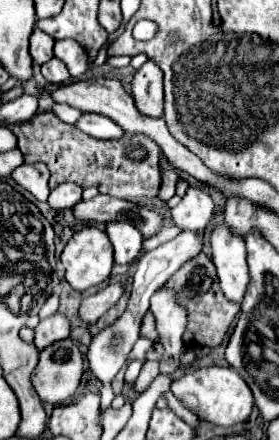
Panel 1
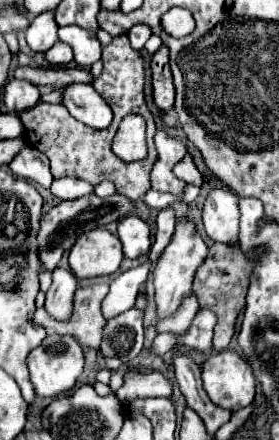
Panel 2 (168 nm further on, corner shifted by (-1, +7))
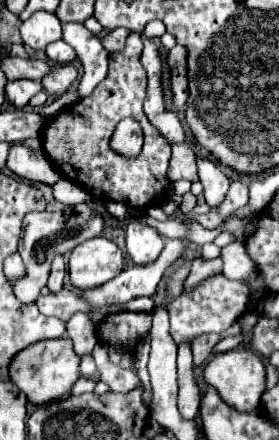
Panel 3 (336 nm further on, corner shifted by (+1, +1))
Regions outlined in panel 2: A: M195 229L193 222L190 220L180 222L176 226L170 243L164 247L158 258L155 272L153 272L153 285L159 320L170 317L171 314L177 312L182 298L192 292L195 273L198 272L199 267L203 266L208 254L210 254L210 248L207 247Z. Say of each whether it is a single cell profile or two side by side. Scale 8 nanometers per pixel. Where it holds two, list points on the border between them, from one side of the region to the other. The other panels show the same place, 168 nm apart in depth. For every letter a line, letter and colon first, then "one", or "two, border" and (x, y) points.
A: one

